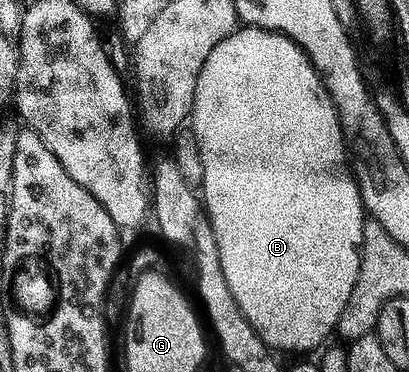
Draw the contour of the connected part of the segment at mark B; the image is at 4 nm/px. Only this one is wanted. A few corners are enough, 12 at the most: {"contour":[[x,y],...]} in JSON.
{"contour":[[284,34],[210,52],[191,129],[226,284],[273,351],[337,333],[366,223]]}

